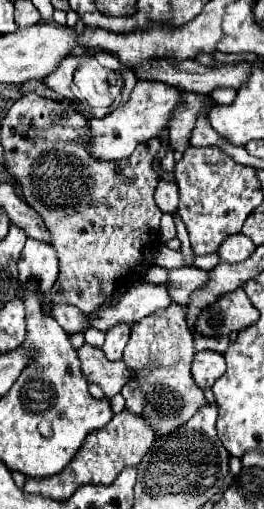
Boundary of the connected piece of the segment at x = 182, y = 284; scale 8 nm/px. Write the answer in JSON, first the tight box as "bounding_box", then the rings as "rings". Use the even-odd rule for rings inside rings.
{"bounding_box":[167,268,209,306],"rings":[[[177,268],[177,270],[169,270],[169,278],[167,278],[167,288],[171,290],[171,300],[175,304],[185,306],[191,292],[199,286],[203,286],[209,280],[209,272],[201,270],[201,268]]]}

